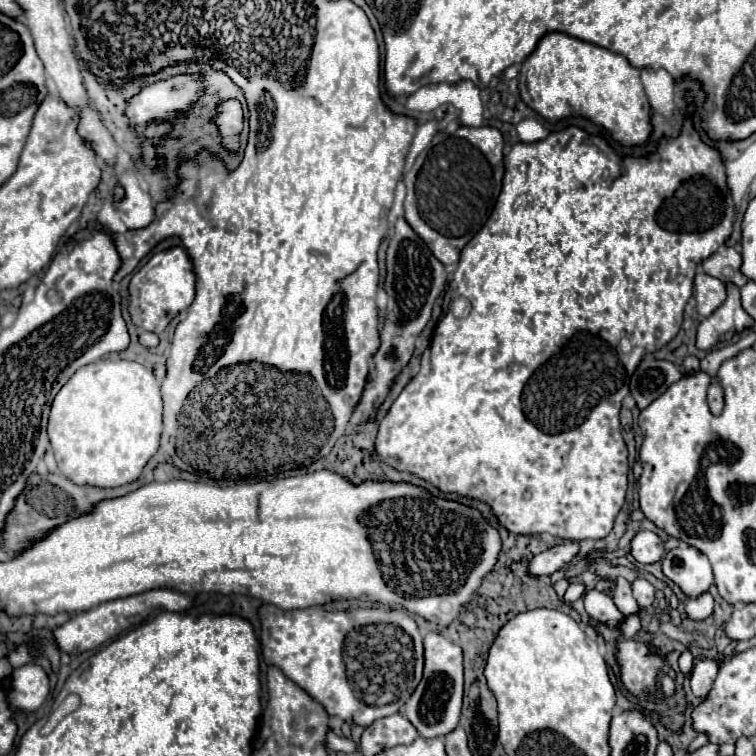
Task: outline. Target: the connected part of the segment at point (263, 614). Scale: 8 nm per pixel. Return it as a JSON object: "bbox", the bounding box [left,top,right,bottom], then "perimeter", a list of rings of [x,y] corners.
{"bbox":[259,605,423,727],"perimeter":[[[261,605],[259,609],[259,619],[261,619],[261,631],[259,631],[259,639],[261,639],[261,655],[263,661],[267,665],[275,665],[279,667],[293,683],[297,683],[307,695],[311,695],[317,703],[323,705],[323,709],[329,713],[329,717],[339,717],[347,723],[355,723],[361,727],[369,727],[373,721],[399,713],[399,709],[405,705],[405,701],[411,697],[411,693],[415,691],[415,687],[421,681],[421,673],[423,673],[423,637],[419,635],[419,629],[415,625],[415,621],[401,609],[383,609],[383,607],[373,607],[373,609],[351,609],[351,611],[323,611],[323,609],[295,609],[295,611],[283,611],[275,605]]]}

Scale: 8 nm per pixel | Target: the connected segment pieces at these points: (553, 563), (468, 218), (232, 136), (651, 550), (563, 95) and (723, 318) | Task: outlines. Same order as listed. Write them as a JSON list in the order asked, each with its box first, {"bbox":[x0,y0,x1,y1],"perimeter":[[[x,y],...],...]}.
[{"bbox":[527,541,579,577],"perimeter":[[[565,541],[563,545],[555,545],[539,555],[535,555],[527,565],[527,573],[531,573],[531,577],[551,575],[557,569],[561,569],[565,563],[569,563],[577,553],[579,553],[579,543]]]},{"bbox":[403,127,505,265],"perimeter":[[[459,127],[453,135],[447,135],[445,131],[439,131],[433,141],[423,149],[413,167],[403,175],[407,195],[405,195],[405,219],[423,237],[431,253],[443,263],[451,265],[459,261],[461,249],[473,239],[473,235],[485,225],[489,219],[493,205],[501,193],[501,179],[503,179],[505,167],[503,167],[503,135],[495,127]]]},{"bbox":[217,101,243,149],"perimeter":[[[225,101],[219,105],[219,115],[217,115],[217,125],[223,135],[225,147],[227,149],[237,149],[237,137],[243,125],[243,113],[241,113],[241,103],[239,101]]]},{"bbox":[631,531,665,563],"perimeter":[[[641,531],[631,541],[631,553],[639,563],[655,563],[663,557],[665,545],[653,531]]]},{"bbox":[519,31,651,145],"perimeter":[[[553,31],[539,39],[533,53],[521,63],[519,93],[521,93],[521,99],[547,121],[555,123],[569,115],[583,115],[583,117],[589,117],[591,121],[595,121],[597,125],[605,127],[611,133],[611,137],[615,141],[621,141],[623,145],[647,143],[649,133],[651,133],[651,125],[649,125],[651,105],[649,105],[645,89],[641,85],[639,69],[633,67],[621,53],[593,45],[589,41],[581,41],[567,33]]]},{"bbox":[697,283,755,351],"perimeter":[[[727,283],[727,299],[723,305],[707,319],[703,319],[697,327],[697,347],[709,351],[723,339],[731,339],[735,333],[753,327],[755,321],[741,307],[739,287]]]}]

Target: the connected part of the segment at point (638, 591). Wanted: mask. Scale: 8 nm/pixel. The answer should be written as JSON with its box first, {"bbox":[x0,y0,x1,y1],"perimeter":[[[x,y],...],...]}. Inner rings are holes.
{"bbox":[631,577,655,607],"perimeter":[[[637,577],[633,583],[631,583],[631,589],[633,589],[633,597],[635,601],[639,603],[639,607],[651,607],[653,599],[655,599],[655,589],[653,585],[647,581],[647,579],[641,579]]]}

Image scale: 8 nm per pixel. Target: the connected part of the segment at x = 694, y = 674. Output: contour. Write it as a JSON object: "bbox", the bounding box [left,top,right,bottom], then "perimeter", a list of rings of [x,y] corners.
{"bbox":[691,659,719,699],"perimeter":[[[703,659],[703,661],[695,663],[695,667],[691,671],[691,691],[695,693],[695,697],[699,697],[699,699],[707,697],[713,681],[717,677],[717,669],[719,669],[719,663],[713,659]]]}

